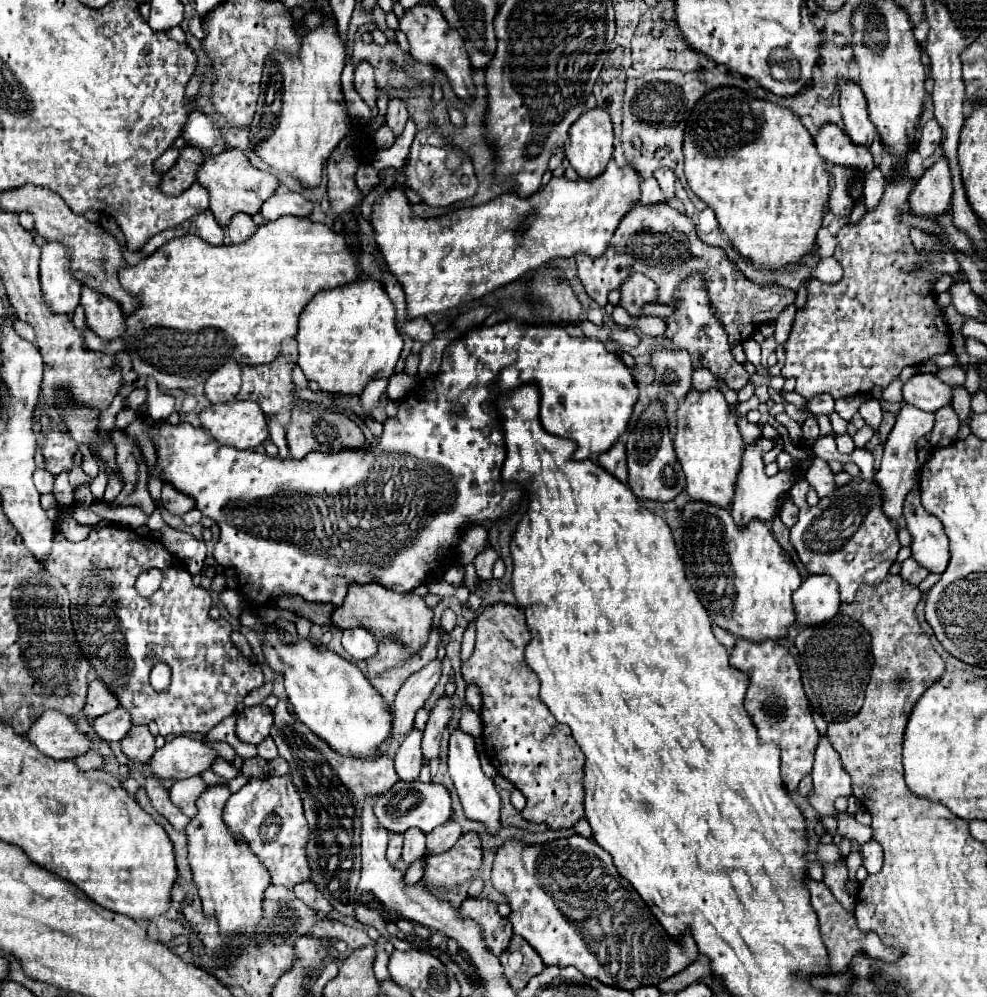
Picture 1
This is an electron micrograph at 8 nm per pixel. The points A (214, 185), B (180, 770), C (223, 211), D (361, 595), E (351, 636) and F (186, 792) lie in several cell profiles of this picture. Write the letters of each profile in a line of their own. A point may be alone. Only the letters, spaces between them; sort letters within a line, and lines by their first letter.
A C
B
D
E
F

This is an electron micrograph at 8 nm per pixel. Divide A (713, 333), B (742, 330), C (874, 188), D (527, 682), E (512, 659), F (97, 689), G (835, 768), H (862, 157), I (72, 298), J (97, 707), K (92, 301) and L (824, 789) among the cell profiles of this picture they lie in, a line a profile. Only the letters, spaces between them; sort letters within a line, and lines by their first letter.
A
B
C
D E
F J
G L
H
I
K

